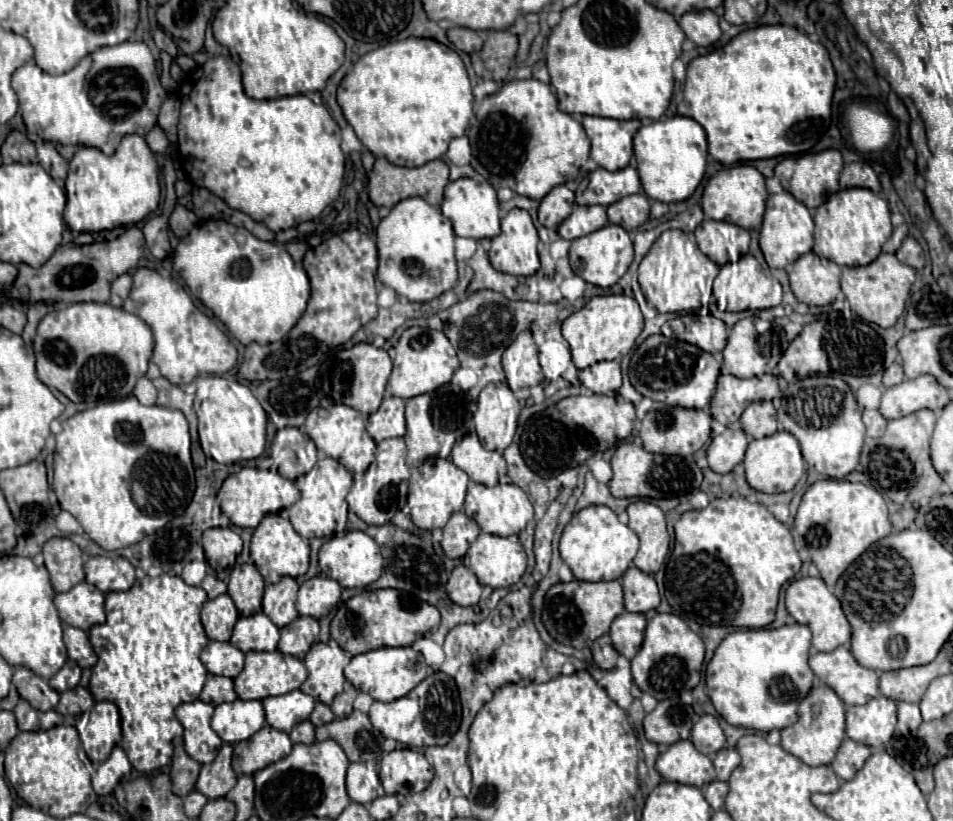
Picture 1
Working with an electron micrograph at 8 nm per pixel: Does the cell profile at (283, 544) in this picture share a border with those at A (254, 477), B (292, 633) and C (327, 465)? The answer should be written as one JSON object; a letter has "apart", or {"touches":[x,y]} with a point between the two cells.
{"A":{"touches":[263,518]},"B":"apart","C":{"touches":[297,531]}}

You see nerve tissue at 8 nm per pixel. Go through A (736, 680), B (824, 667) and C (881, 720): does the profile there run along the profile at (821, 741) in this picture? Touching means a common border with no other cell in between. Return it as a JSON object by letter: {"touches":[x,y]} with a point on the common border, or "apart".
{"A":{"touches":[797,709]},"B":{"touches":[836,694]},"C":{"touches":[845,722]}}

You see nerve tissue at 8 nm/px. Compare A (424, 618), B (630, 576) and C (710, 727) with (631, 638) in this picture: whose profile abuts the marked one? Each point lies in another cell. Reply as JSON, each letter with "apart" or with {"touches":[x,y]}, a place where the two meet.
{"A":"apart","B":{"touches":[636,612]},"C":"apart"}

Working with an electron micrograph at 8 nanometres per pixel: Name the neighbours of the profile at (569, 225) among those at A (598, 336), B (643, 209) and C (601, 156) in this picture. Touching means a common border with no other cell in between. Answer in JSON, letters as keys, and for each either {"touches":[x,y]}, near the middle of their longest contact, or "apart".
{"A":"apart","B":{"touches":[607,215]},"C":"apart"}

